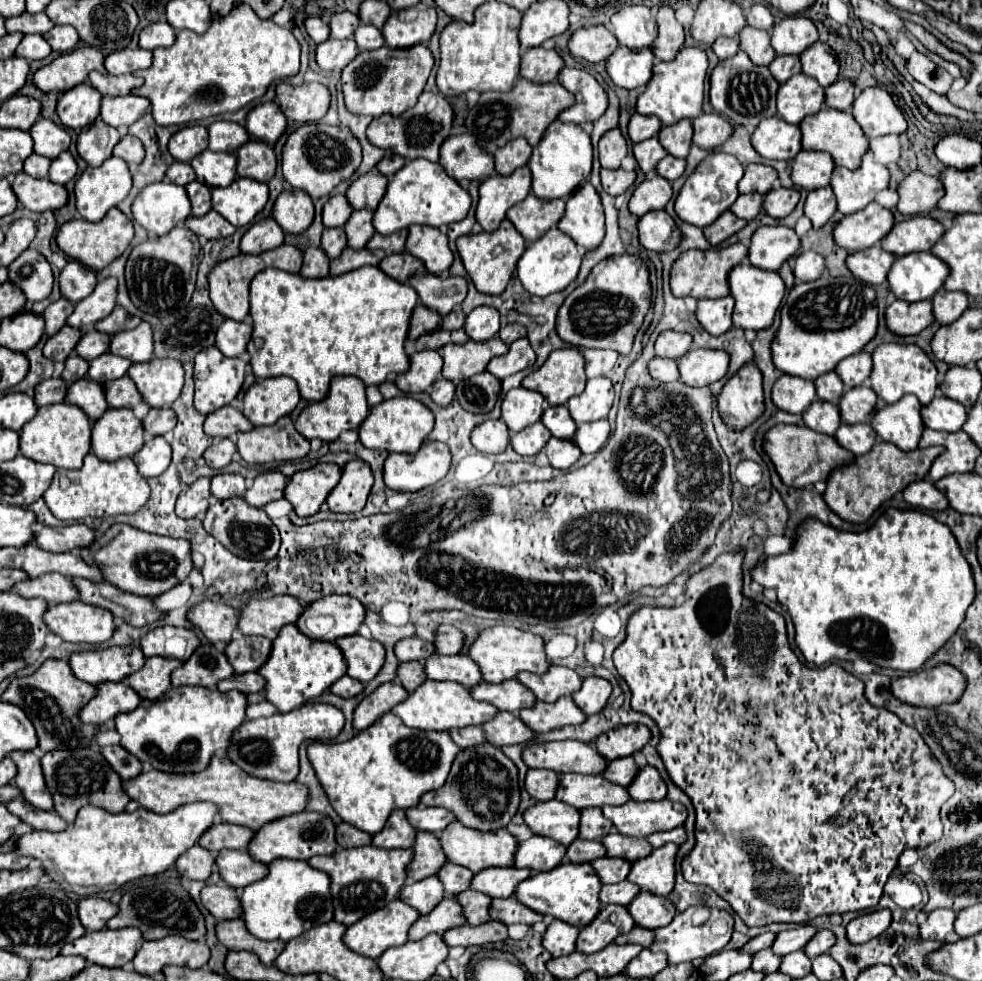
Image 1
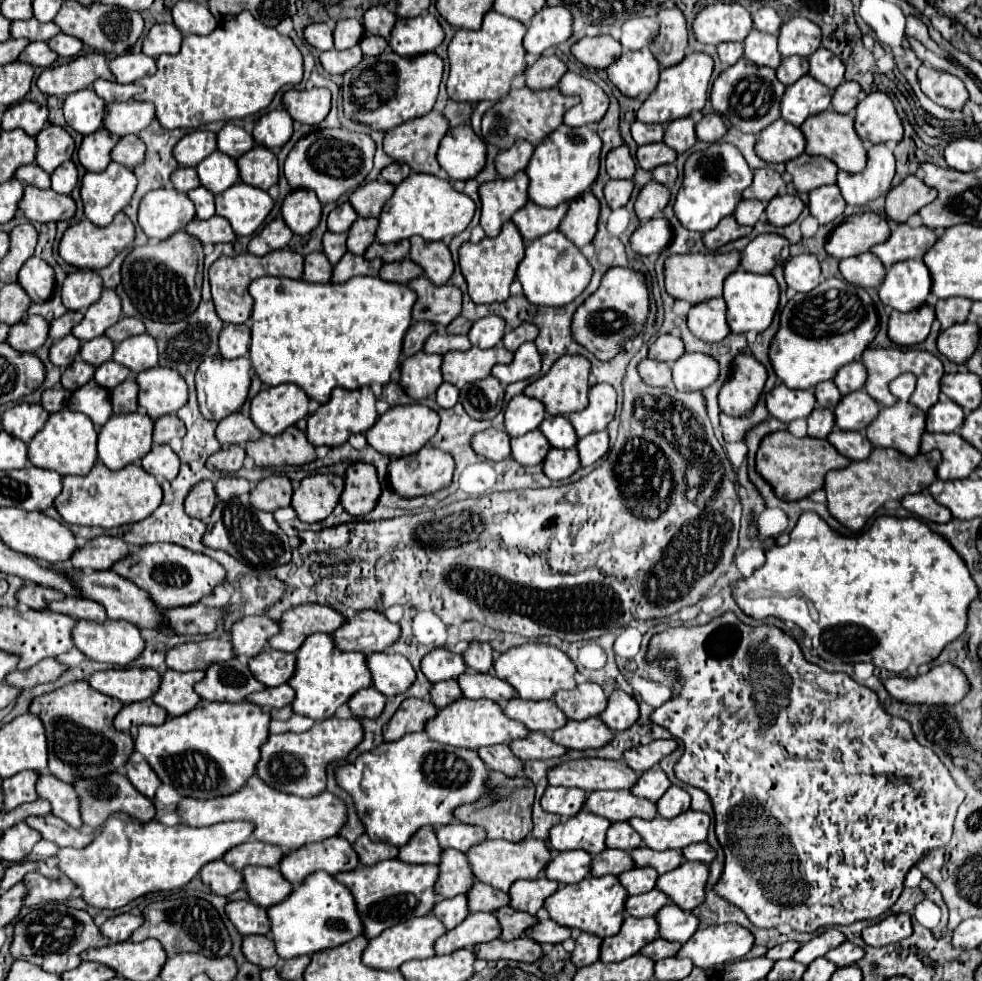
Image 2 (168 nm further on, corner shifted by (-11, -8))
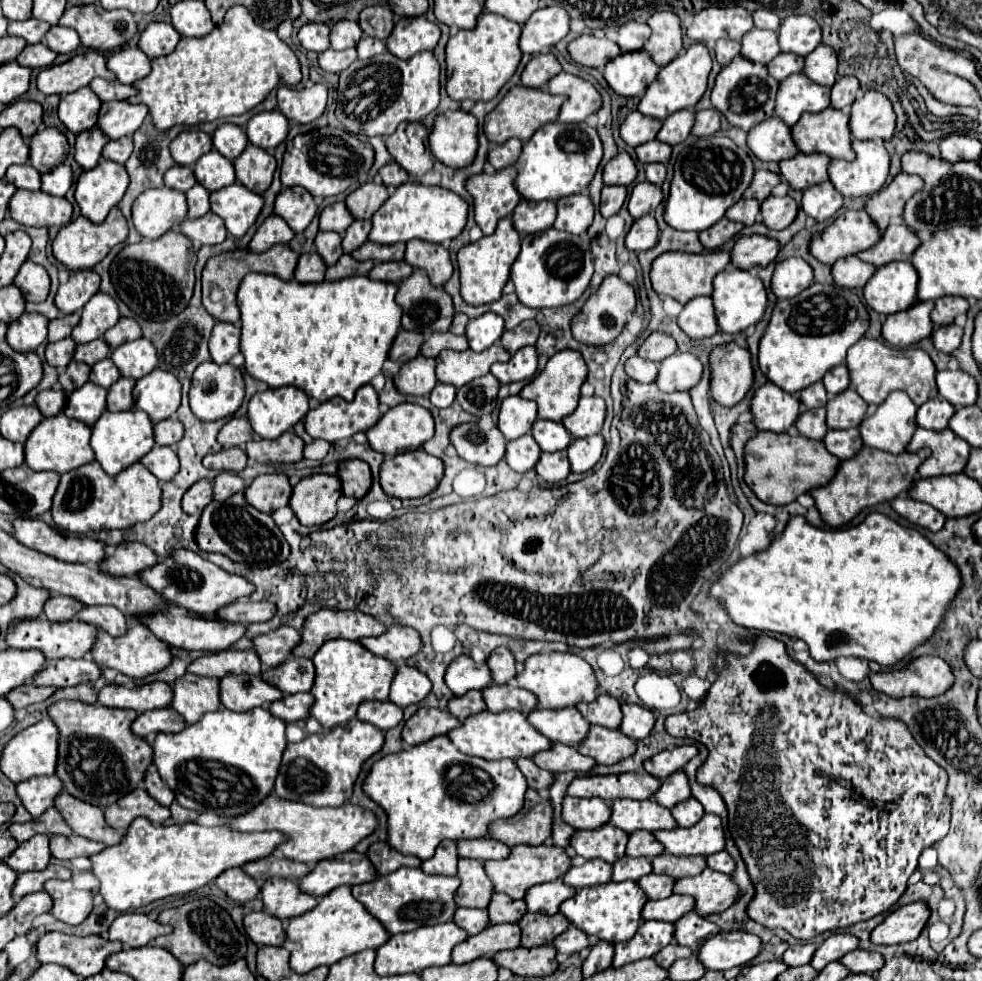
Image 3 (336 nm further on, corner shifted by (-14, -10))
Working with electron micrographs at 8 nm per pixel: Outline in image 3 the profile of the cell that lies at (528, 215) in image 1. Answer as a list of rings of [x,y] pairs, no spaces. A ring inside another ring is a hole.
[[[521,200],[513,210],[511,220],[519,234],[535,234],[551,228],[555,222],[555,214],[557,206],[551,200],[541,200],[541,202]]]

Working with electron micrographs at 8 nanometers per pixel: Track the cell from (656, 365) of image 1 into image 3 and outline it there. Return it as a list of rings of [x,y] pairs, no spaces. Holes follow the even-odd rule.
[[[631,356],[625,362],[625,372],[629,378],[633,378],[637,382],[653,382],[657,376],[657,364],[643,360],[639,356]]]

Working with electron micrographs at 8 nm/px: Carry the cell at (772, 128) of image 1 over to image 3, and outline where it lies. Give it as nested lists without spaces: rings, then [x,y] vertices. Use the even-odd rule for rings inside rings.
[[[777,116],[755,124],[755,128],[751,128],[747,134],[747,146],[759,160],[765,162],[781,162],[785,158],[793,158],[799,152],[791,138],[789,126]]]

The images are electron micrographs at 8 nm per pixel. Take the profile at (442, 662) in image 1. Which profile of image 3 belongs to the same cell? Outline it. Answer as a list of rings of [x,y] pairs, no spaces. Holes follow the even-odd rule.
[[[489,686],[487,690],[483,690],[483,698],[485,704],[489,708],[489,712],[505,712],[505,710],[517,710],[523,714],[533,712],[539,704],[535,700],[535,694],[519,688],[519,686]]]

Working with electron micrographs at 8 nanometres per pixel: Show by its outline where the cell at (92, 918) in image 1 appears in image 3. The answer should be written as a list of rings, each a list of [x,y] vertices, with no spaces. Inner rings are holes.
[[[139,912],[119,914],[109,928],[109,938],[123,942],[125,948],[147,946],[151,940],[163,934],[171,934],[171,926],[159,924],[151,920],[147,914]]]

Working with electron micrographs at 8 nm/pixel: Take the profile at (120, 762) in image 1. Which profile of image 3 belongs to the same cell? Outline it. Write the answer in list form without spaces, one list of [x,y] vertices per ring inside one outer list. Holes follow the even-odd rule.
[[[147,772],[145,788],[163,806],[171,806],[171,802],[175,800],[171,788],[167,788],[167,784],[163,784],[163,780],[161,780],[161,776],[157,772]]]

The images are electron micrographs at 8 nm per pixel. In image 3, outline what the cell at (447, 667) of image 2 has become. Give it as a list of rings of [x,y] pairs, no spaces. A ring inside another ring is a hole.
[[[463,654],[449,664],[445,682],[455,696],[463,696],[469,690],[485,690],[493,684],[493,678],[487,664],[477,664],[471,656]]]

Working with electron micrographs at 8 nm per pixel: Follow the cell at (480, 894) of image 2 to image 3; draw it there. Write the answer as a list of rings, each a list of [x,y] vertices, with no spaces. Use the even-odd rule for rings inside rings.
[[[499,892],[493,894],[487,910],[489,910],[491,924],[503,924],[503,922],[515,924],[527,914],[525,900],[513,900],[507,894],[499,894]]]

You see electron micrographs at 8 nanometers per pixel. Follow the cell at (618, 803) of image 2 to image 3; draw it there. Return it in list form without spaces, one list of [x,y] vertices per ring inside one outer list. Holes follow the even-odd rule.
[[[613,800],[611,810],[611,824],[625,832],[677,828],[671,810],[659,806],[655,800]]]

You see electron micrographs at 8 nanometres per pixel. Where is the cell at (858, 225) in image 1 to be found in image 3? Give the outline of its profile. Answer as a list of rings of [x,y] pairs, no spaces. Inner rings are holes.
[[[843,212],[825,230],[811,238],[811,254],[823,262],[833,264],[837,258],[867,250],[879,242],[879,228],[867,212]]]

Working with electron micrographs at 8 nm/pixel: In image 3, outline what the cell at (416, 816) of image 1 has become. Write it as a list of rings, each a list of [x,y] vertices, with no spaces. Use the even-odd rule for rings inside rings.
[[[479,838],[479,840],[459,840],[457,850],[461,858],[477,858],[477,860],[505,860],[511,854],[511,848],[495,838]]]

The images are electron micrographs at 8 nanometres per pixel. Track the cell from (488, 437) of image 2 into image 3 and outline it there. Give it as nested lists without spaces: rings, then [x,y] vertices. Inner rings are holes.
[[[463,422],[451,428],[449,444],[457,454],[477,466],[495,466],[505,456],[505,436],[497,430],[481,430],[475,422]]]

